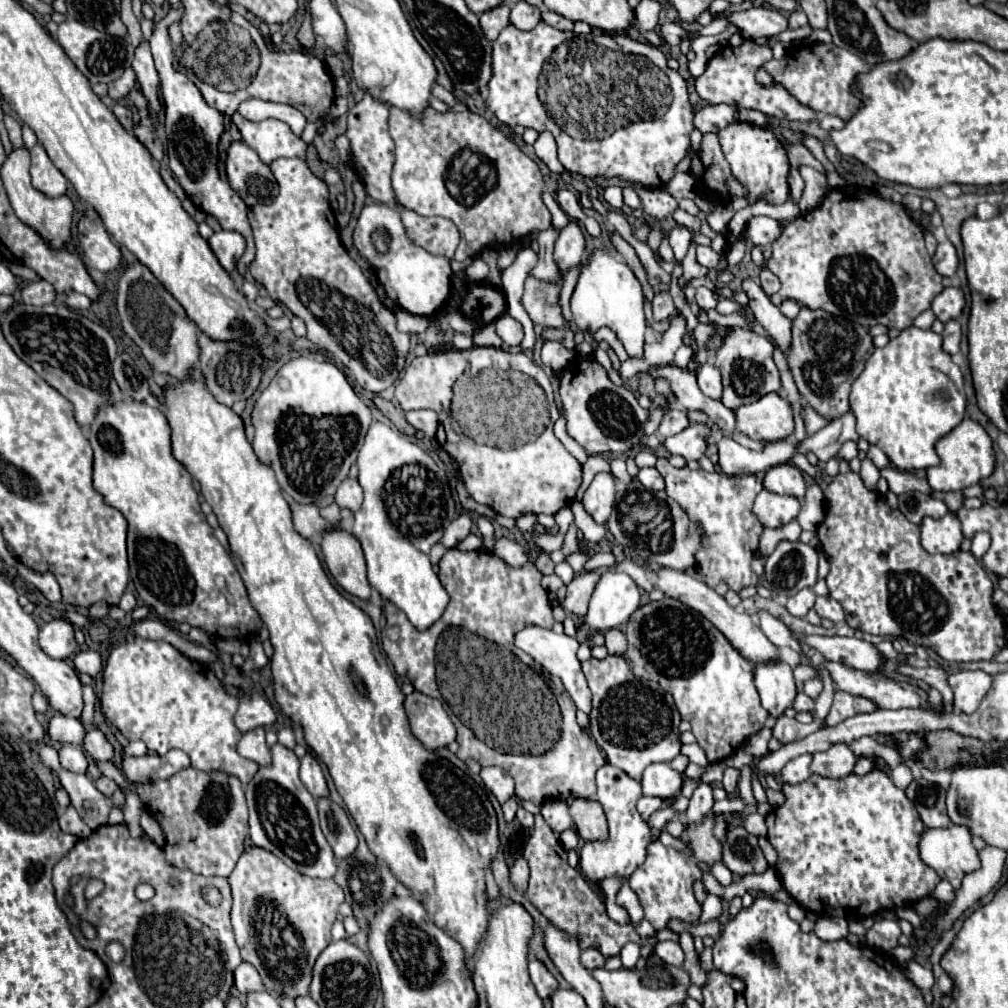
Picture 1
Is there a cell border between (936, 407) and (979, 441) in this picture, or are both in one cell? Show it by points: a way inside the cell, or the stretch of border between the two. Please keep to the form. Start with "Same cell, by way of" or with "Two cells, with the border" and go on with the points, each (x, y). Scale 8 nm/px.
Two cells, with the border (926, 470), (928, 467), (936, 466), (939, 463), (935, 444), (952, 429), (955, 429), (966, 417)

